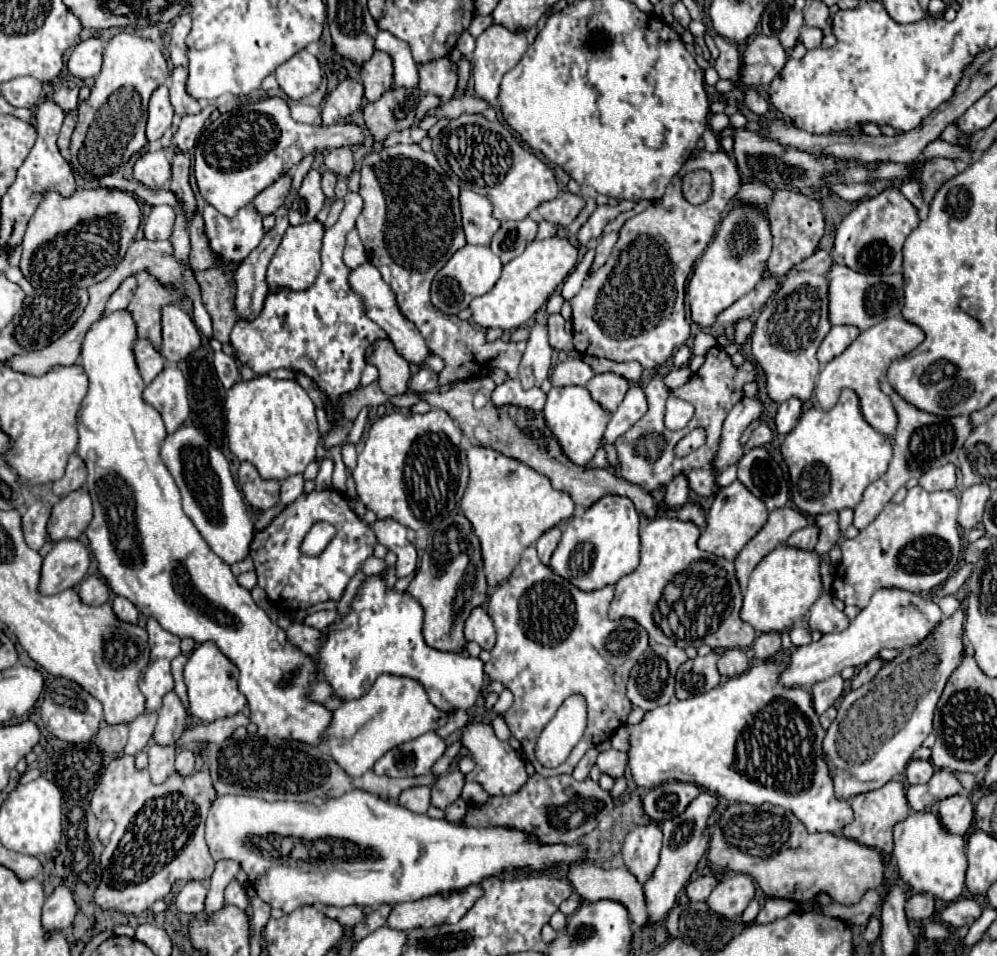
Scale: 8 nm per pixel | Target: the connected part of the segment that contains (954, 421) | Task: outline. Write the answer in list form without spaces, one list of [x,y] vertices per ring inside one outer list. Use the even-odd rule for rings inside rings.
[[[887,380],[881,382],[881,390],[893,400],[893,406],[895,406],[897,416],[899,416],[899,426],[897,426],[897,434],[895,434],[895,442],[893,442],[893,458],[889,462],[887,472],[879,480],[875,480],[867,486],[863,500],[855,506],[853,524],[859,530],[865,528],[867,524],[871,524],[871,520],[875,520],[879,516],[879,512],[893,498],[893,494],[901,486],[905,486],[911,476],[915,476],[915,470],[927,472],[931,468],[937,468],[937,466],[943,466],[943,464],[949,464],[949,462],[957,462],[957,452],[973,430],[969,416],[941,418],[941,416],[931,416],[929,412],[923,412],[923,410],[915,408],[913,404],[907,404],[907,400],[903,400],[891,388],[891,384],[887,384]]]

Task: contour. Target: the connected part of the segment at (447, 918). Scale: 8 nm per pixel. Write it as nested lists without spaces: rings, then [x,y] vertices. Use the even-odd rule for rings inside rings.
[[[467,886],[459,892],[435,894],[415,902],[395,904],[387,924],[395,930],[411,930],[411,928],[431,928],[435,924],[457,924],[483,896],[481,886]]]

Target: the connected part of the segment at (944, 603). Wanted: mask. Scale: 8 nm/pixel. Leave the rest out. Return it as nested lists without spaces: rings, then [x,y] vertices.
[[[941,596],[941,598],[937,600],[937,604],[941,606],[941,610],[943,610],[945,616],[951,616],[957,608],[961,608],[961,602],[959,602],[955,596]]]

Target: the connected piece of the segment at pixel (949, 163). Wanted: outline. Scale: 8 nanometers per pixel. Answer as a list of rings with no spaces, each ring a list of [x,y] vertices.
[[[927,158],[919,174],[919,184],[921,184],[925,204],[929,204],[937,194],[937,190],[955,174],[957,174],[957,168],[951,158]]]

